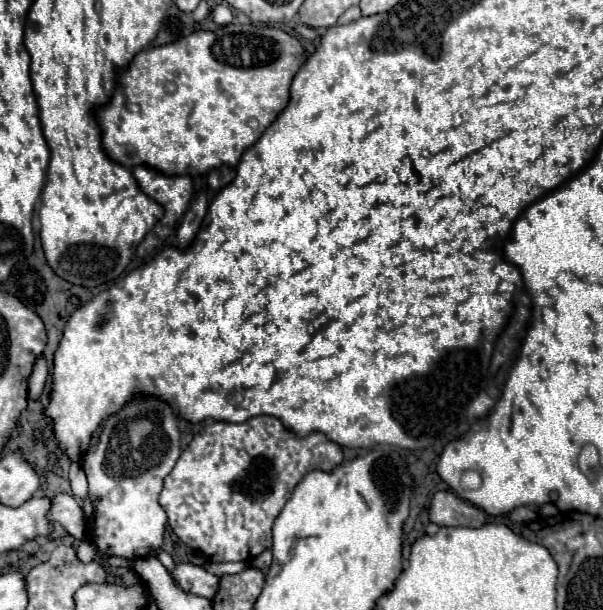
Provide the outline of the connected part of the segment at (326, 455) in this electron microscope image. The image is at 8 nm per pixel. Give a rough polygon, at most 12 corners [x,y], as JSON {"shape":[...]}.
{"shape":[[274,416],[212,422],[160,506],[208,562],[260,556],[342,448]]}

